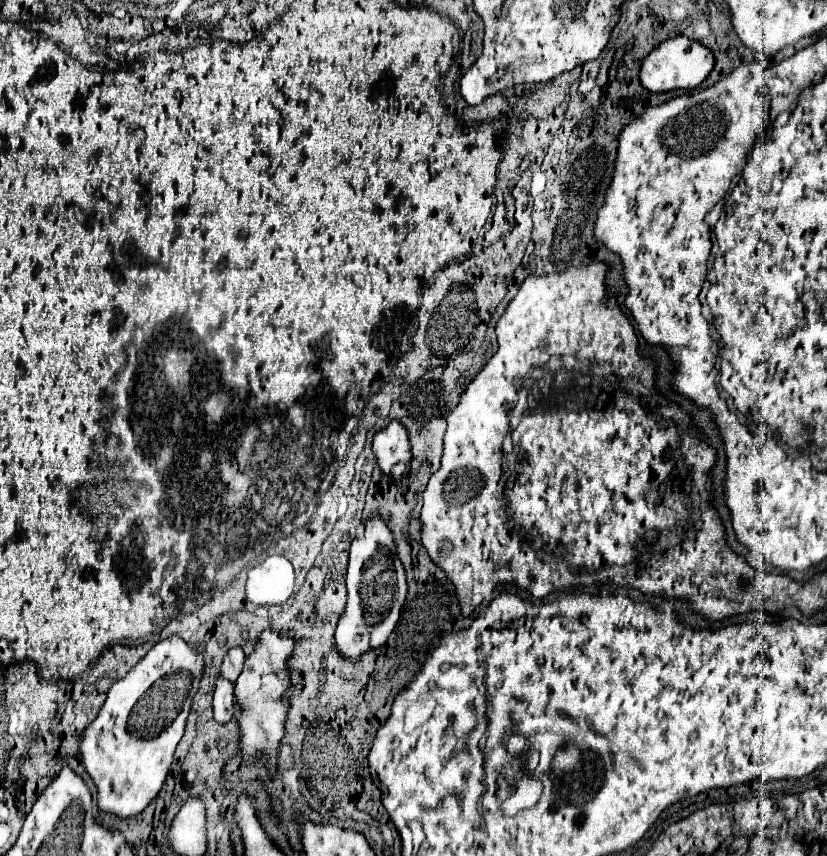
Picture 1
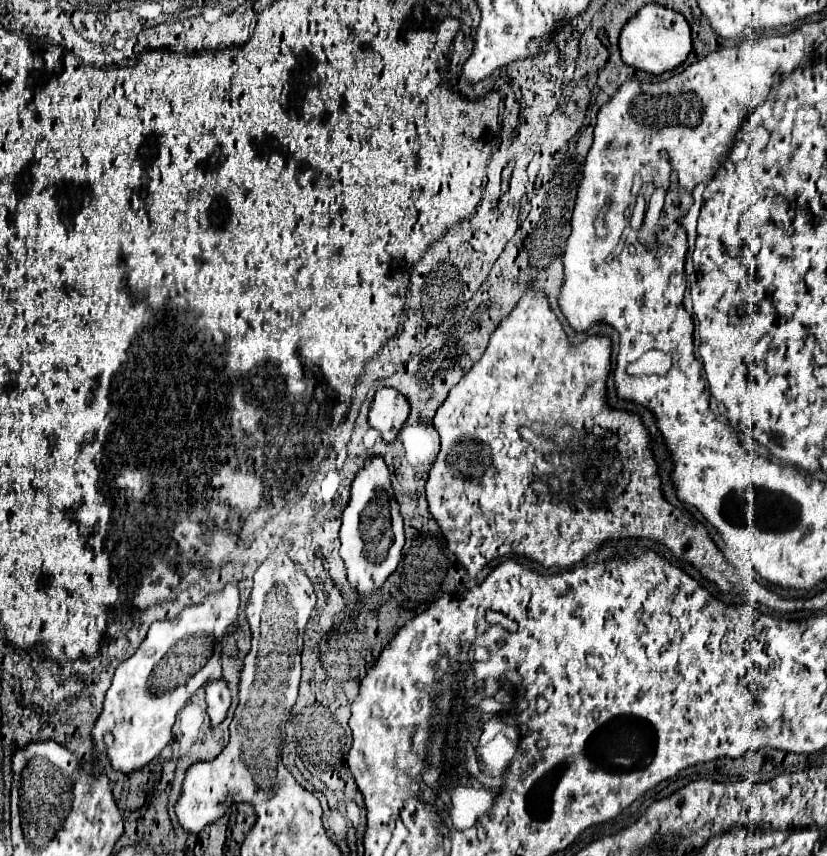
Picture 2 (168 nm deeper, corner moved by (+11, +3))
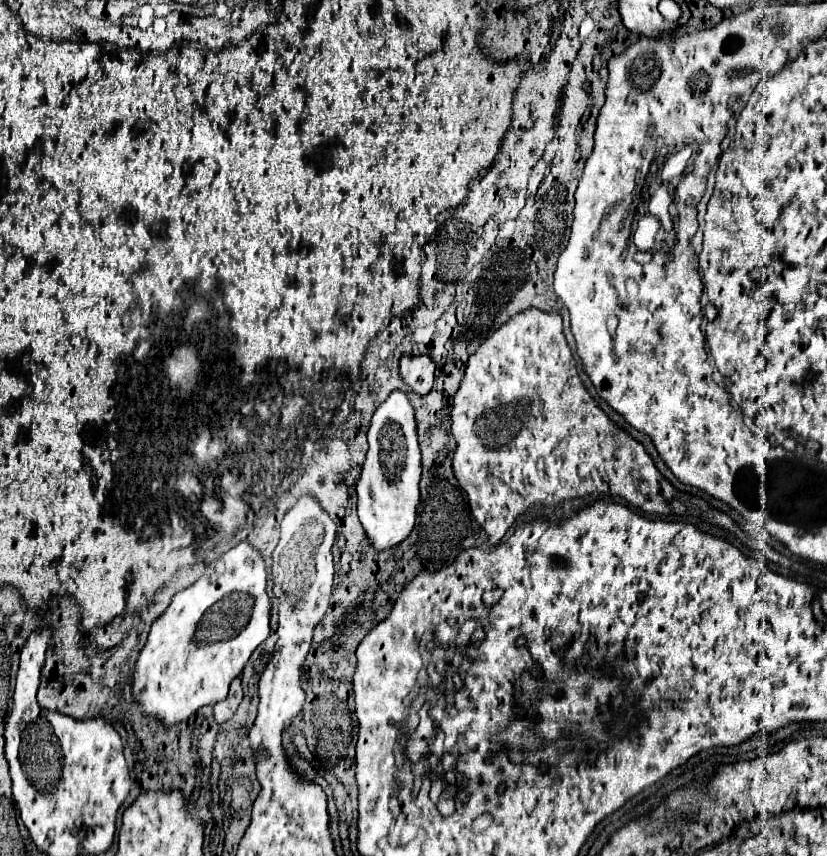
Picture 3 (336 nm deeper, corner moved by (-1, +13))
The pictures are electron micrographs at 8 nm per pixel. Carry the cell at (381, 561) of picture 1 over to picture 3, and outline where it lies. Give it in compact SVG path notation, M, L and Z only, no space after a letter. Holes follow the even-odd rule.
M402 389L392 391L388 399L376 407L368 429L368 443L370 449L362 467L360 481L356 485L358 517L376 551L384 551L388 547L398 545L410 535L420 503L418 483L422 469L416 417L412 403Z

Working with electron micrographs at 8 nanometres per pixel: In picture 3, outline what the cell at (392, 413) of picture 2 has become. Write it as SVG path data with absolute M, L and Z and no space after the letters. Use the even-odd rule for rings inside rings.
M404 353L400 359L400 375L410 391L418 395L426 395L434 383L436 363L430 355L408 355Z

